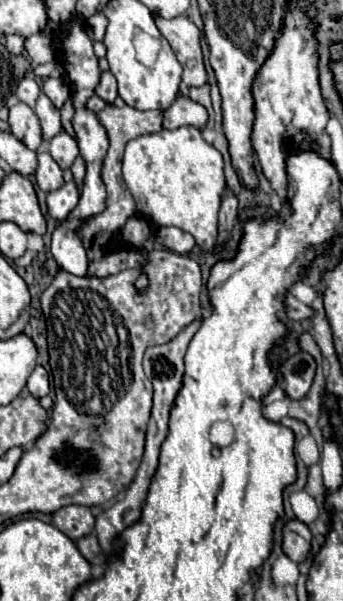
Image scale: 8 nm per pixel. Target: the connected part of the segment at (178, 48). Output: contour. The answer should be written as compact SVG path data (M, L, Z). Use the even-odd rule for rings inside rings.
M177 16L171 20L157 18L155 20L161 34L171 44L173 52L177 54L179 64L183 66L181 80L187 86L203 86L207 84L207 72L203 66L203 54L201 54L201 32L199 28L187 18Z

